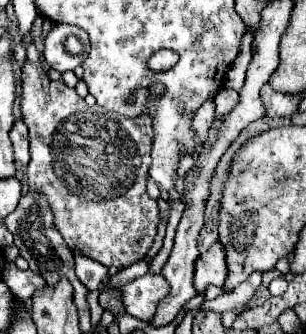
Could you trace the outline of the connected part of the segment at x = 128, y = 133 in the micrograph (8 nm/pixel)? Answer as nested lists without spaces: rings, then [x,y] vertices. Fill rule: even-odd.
[[[29,60],[21,68],[21,120],[29,128],[31,162],[27,166],[29,186],[43,190],[55,214],[55,224],[69,248],[79,248],[85,256],[101,262],[103,266],[127,268],[139,262],[157,236],[159,206],[149,198],[145,184],[151,166],[153,124],[147,114],[137,118],[121,118],[101,106],[87,106],[75,88],[67,88],[61,80],[53,82],[43,68]]]

